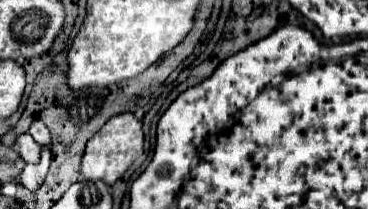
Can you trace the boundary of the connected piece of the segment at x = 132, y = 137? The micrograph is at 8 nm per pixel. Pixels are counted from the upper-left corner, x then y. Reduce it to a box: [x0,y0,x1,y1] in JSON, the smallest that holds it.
[80,112,144,186]

